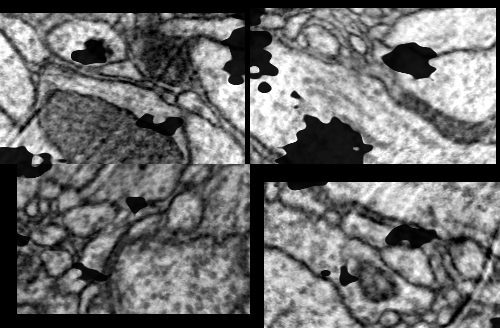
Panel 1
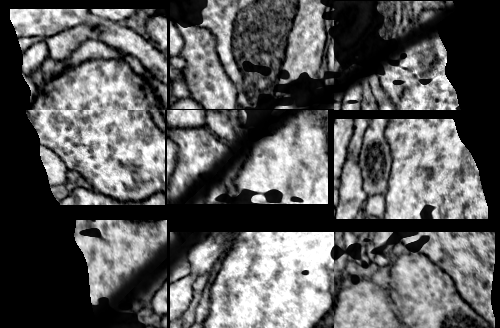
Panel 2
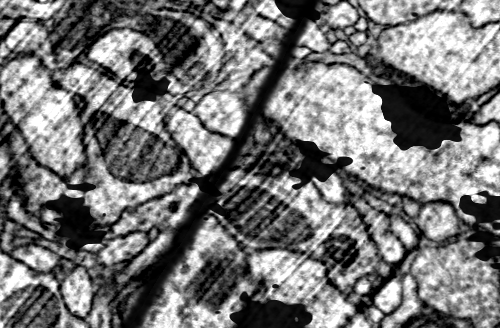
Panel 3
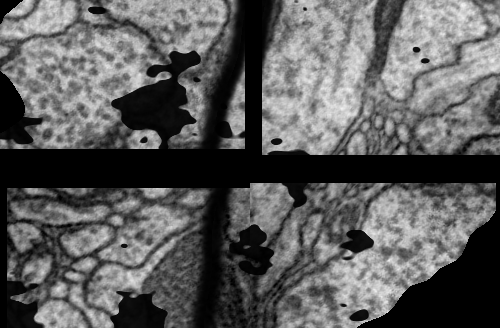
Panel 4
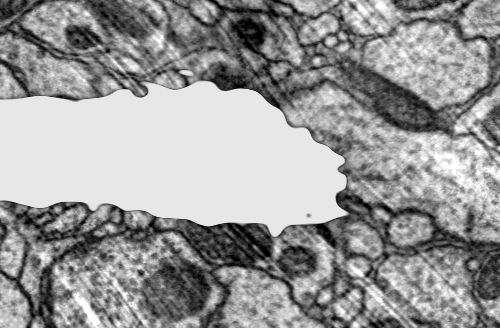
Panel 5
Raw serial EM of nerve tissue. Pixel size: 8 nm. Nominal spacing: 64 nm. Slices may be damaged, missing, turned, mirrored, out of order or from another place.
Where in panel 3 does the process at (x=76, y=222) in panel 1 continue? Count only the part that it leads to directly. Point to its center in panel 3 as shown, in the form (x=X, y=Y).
(x=124, y=248)

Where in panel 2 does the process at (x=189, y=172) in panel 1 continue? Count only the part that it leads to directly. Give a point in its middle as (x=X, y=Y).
(x=223, y=127)

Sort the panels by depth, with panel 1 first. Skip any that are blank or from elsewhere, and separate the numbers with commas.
1, 4, 2, 3, 5

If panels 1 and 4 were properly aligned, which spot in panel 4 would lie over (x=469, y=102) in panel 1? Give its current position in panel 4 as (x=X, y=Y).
(x=412, y=21)

